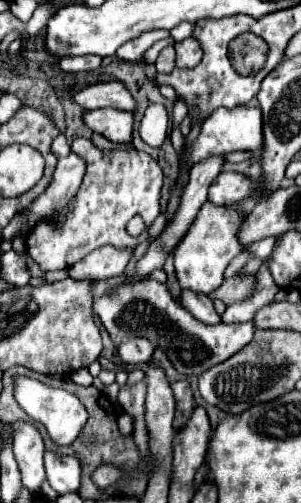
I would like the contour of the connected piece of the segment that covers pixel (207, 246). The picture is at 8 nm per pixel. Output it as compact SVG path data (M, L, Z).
M212 203L202 205L190 229L182 237L182 243L178 243L174 251L176 279L182 289L192 289L208 295L212 289L222 285L224 269L242 251L242 245L238 245L238 225L242 225L242 217L246 215L230 207L216 207Z

